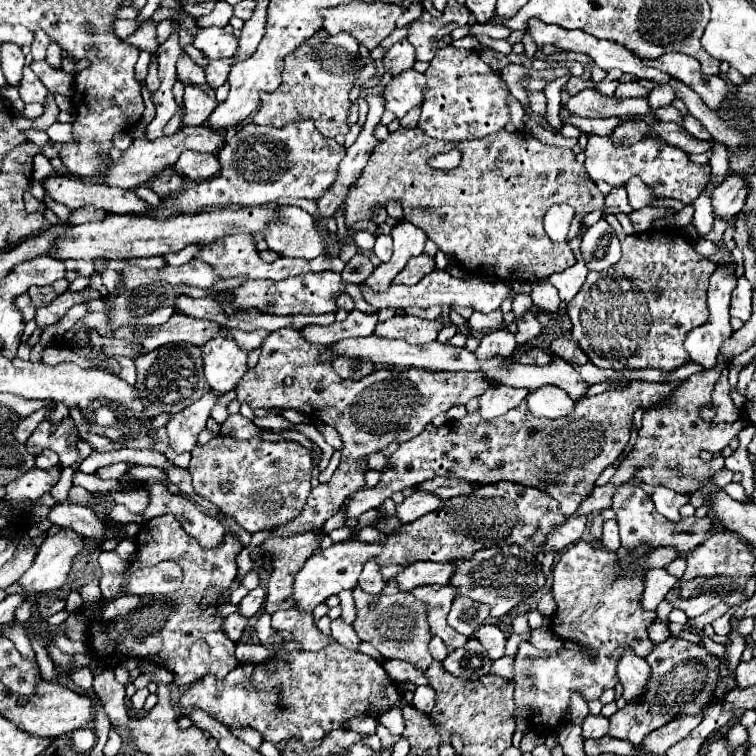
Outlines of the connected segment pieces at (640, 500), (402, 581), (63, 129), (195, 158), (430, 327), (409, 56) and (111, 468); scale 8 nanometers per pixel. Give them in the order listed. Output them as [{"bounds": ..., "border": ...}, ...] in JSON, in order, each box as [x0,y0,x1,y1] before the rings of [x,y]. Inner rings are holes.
[{"bounds":[613,485,715,555],"border":[[[633,485],[617,487],[615,497],[613,497],[613,511],[615,511],[617,523],[619,523],[621,547],[627,551],[635,551],[635,549],[639,549],[639,545],[649,545],[651,549],[667,547],[667,549],[677,551],[679,555],[687,555],[695,547],[699,547],[705,539],[709,539],[713,535],[713,527],[715,527],[715,521],[707,515],[701,519],[693,515],[693,517],[685,517],[679,523],[671,523],[669,519],[665,519],[663,515],[659,515],[655,511],[651,497],[641,487],[633,487]]]},{"bounds":[397,561,455,591],"border":[[[415,561],[397,575],[401,591],[411,591],[417,585],[439,583],[447,585],[455,573],[455,563],[435,563],[435,561]]]},{"bounds":[47,123,75,143],"border":[[[53,123],[49,129],[47,129],[47,135],[51,141],[55,143],[75,143],[75,133],[73,133],[73,127],[71,123]]]},{"bounds":[173,151,219,181],"border":[[[183,151],[183,155],[173,165],[177,173],[191,177],[193,181],[205,181],[219,173],[219,159],[215,155],[199,151]]]},{"bounds":[375,306,451,345],"border":[[[442,306],[441,317],[433,319],[433,321],[413,317],[413,315],[395,315],[393,319],[389,319],[385,323],[377,323],[375,335],[387,337],[387,339],[403,339],[403,341],[415,343],[415,345],[435,341],[439,331],[445,325],[451,325],[449,310],[449,306]]]},{"bounds":[383,39,415,77],"border":[[[407,39],[395,43],[383,57],[383,67],[385,73],[389,73],[391,77],[401,75],[403,71],[411,69],[415,63],[415,49],[411,47],[411,43],[407,43]]]},{"bounds":[95,463,130,480],"border":[[[116,463],[98,469],[95,474],[102,480],[115,479],[120,480],[127,473],[130,463]]]}]

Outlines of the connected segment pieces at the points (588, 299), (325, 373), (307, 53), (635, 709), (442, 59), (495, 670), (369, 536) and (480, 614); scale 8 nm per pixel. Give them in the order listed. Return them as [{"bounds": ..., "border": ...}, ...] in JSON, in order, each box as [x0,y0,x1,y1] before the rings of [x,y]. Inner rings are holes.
[{"bounds":[567,215,717,373],"border":[[[607,215],[607,221],[609,221],[609,225],[615,229],[615,235],[617,235],[619,241],[621,241],[623,255],[621,255],[621,259],[619,259],[619,263],[617,263],[615,267],[609,267],[607,271],[591,271],[591,273],[587,275],[587,281],[581,285],[579,293],[567,303],[567,315],[569,315],[571,323],[573,323],[571,337],[573,337],[573,339],[579,343],[579,347],[585,351],[585,355],[589,357],[589,361],[591,361],[593,365],[601,367],[601,369],[605,369],[605,367],[609,367],[609,369],[661,369],[661,371],[667,371],[667,373],[669,373],[669,371],[677,371],[679,367],[683,367],[683,365],[687,363],[687,351],[685,351],[685,347],[683,347],[685,335],[687,335],[691,329],[695,329],[695,327],[707,323],[707,319],[709,319],[709,315],[707,315],[707,295],[705,295],[705,291],[707,291],[709,277],[711,277],[711,273],[717,269],[717,265],[715,265],[713,261],[709,261],[707,257],[703,257],[703,255],[699,255],[699,253],[695,251],[693,239],[687,237],[685,229],[669,229],[669,227],[655,229],[655,227],[653,227],[653,229],[643,231],[643,233],[637,233],[637,235],[625,235],[625,231],[623,231],[623,227],[619,225],[619,221],[617,221],[615,215]]]},{"bounds":[235,327,491,547],"border":[[[293,327],[277,329],[275,333],[267,335],[257,365],[249,369],[235,387],[239,403],[247,403],[253,409],[295,409],[299,413],[305,413],[307,417],[331,425],[333,429],[337,429],[343,441],[343,457],[331,481],[311,489],[303,513],[291,519],[291,523],[283,527],[273,527],[273,531],[259,531],[251,535],[251,547],[259,547],[263,541],[275,535],[287,537],[299,535],[303,531],[319,531],[323,523],[339,511],[343,501],[353,491],[365,485],[367,457],[371,453],[385,449],[393,441],[403,443],[419,435],[425,425],[433,421],[433,417],[451,409],[453,405],[465,405],[471,397],[483,395],[483,391],[491,385],[479,373],[451,373],[427,369],[379,369],[367,375],[363,381],[345,381],[335,373],[333,359],[327,359],[327,363],[319,363],[321,351],[331,351],[331,345],[309,343],[301,335],[301,331]],[[287,379],[291,379],[291,385],[285,383]]]},{"bounds":[253,29,363,137],"border":[[[319,29],[311,39],[305,39],[291,55],[287,55],[283,81],[277,91],[261,95],[261,107],[255,113],[253,123],[283,127],[289,121],[313,119],[325,137],[347,135],[347,115],[353,107],[349,93],[355,87],[355,75],[361,67],[363,63],[355,37],[349,37],[347,33],[327,35],[327,31]]]},{"bounds":[607,639,721,745],"border":[[[667,639],[661,643],[653,643],[651,653],[645,657],[651,667],[651,679],[647,681],[647,691],[635,699],[635,703],[627,703],[615,715],[609,717],[611,729],[607,735],[625,739],[633,745],[639,745],[643,737],[675,719],[679,713],[697,715],[711,701],[715,687],[719,683],[719,667],[721,659],[709,653],[701,643],[689,643],[683,639]]]},{"bounds":[419,45,511,141],"border":[[[445,45],[437,49],[435,57],[425,71],[427,91],[425,103],[421,107],[419,129],[425,135],[431,135],[439,141],[471,141],[483,139],[505,129],[511,113],[509,113],[509,89],[499,73],[495,73],[475,51],[457,49],[453,45]]]},{"bounds":[491,657,513,679],"border":[[[501,657],[491,665],[491,675],[501,675],[511,679],[513,677],[513,657]]]},{"bounds":[359,526,386,543],"border":[[[366,526],[359,531],[359,539],[367,543],[384,542],[386,535],[378,532],[378,529],[373,526]]]},{"bounds":[449,597,489,637],"border":[[[457,597],[449,611],[449,625],[455,627],[465,637],[471,637],[483,621],[489,617],[489,607],[485,603],[475,603],[467,597]]]}]

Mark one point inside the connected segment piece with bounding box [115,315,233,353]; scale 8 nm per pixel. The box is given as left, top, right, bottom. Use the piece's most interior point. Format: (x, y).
(179, 328)

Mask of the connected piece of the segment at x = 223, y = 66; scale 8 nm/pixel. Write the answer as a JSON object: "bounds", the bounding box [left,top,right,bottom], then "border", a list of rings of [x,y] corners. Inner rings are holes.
{"bounds":[205,59,233,89],"border":[[[233,59],[211,61],[209,67],[205,69],[205,73],[207,73],[207,83],[209,83],[213,89],[221,87],[221,85],[227,81],[227,75],[229,75],[231,67],[233,67]]]}

